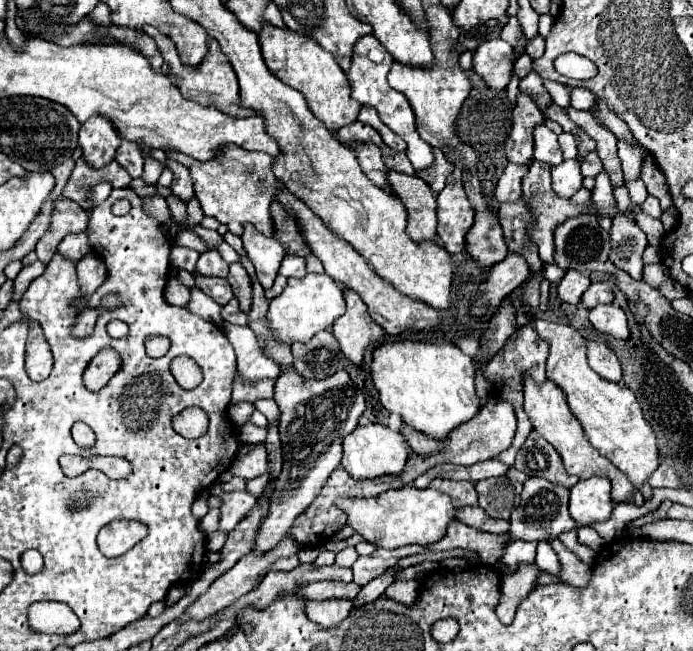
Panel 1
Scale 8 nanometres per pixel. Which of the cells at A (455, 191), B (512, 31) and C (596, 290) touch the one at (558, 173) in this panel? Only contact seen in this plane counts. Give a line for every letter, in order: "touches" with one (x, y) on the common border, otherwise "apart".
A: apart
B: apart
C: apart

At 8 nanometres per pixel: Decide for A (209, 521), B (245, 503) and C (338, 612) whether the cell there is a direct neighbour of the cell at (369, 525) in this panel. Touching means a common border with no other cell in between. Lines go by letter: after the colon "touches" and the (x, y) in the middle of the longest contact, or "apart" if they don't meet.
A: apart
B: apart
C: apart

